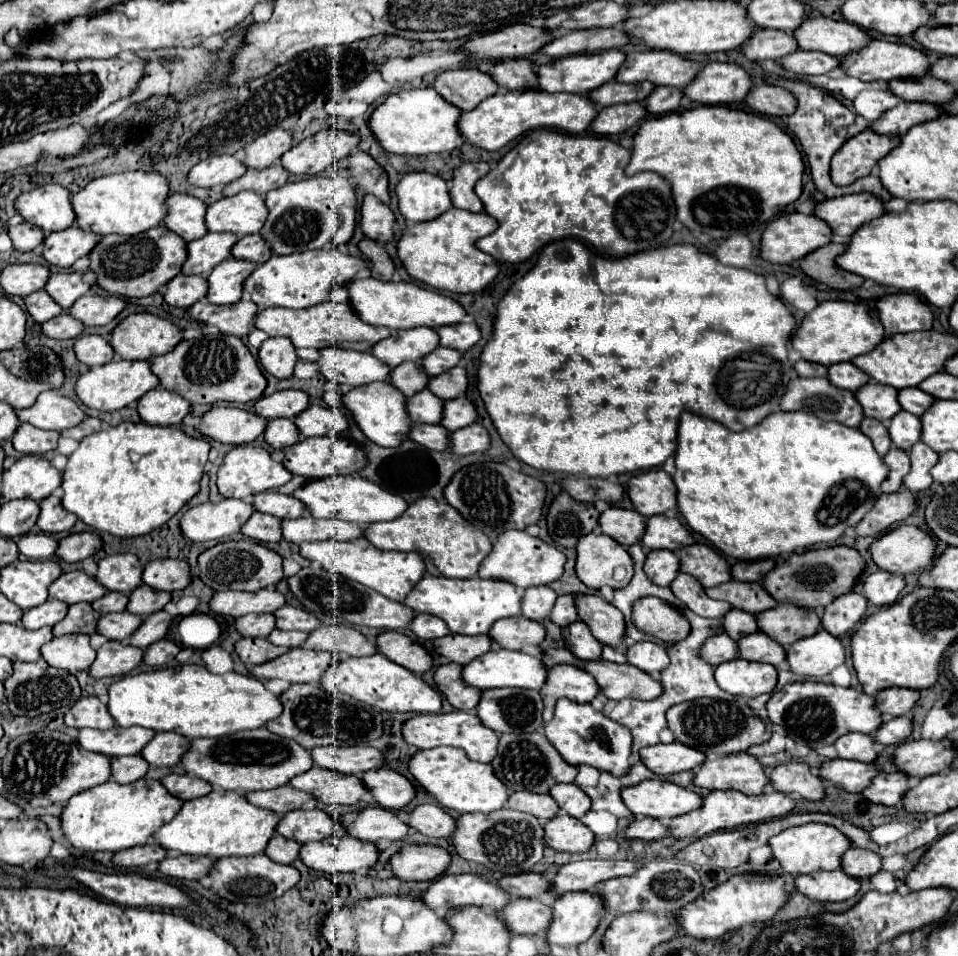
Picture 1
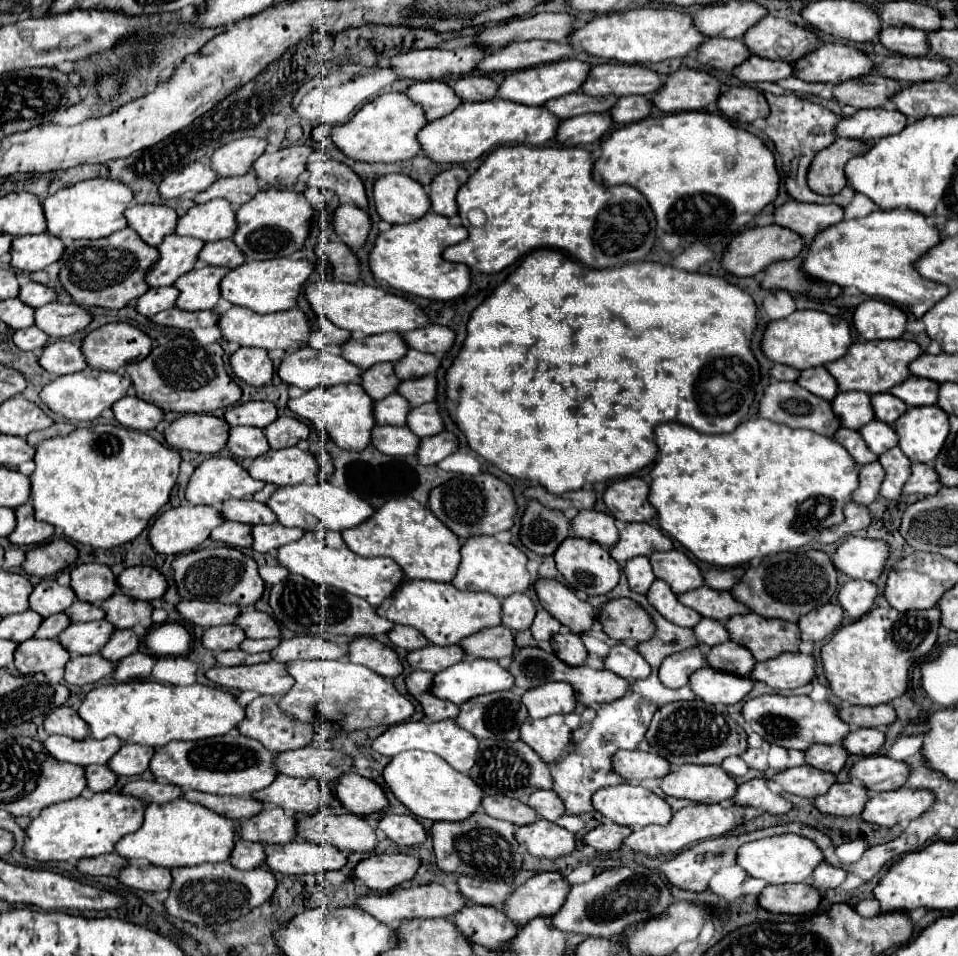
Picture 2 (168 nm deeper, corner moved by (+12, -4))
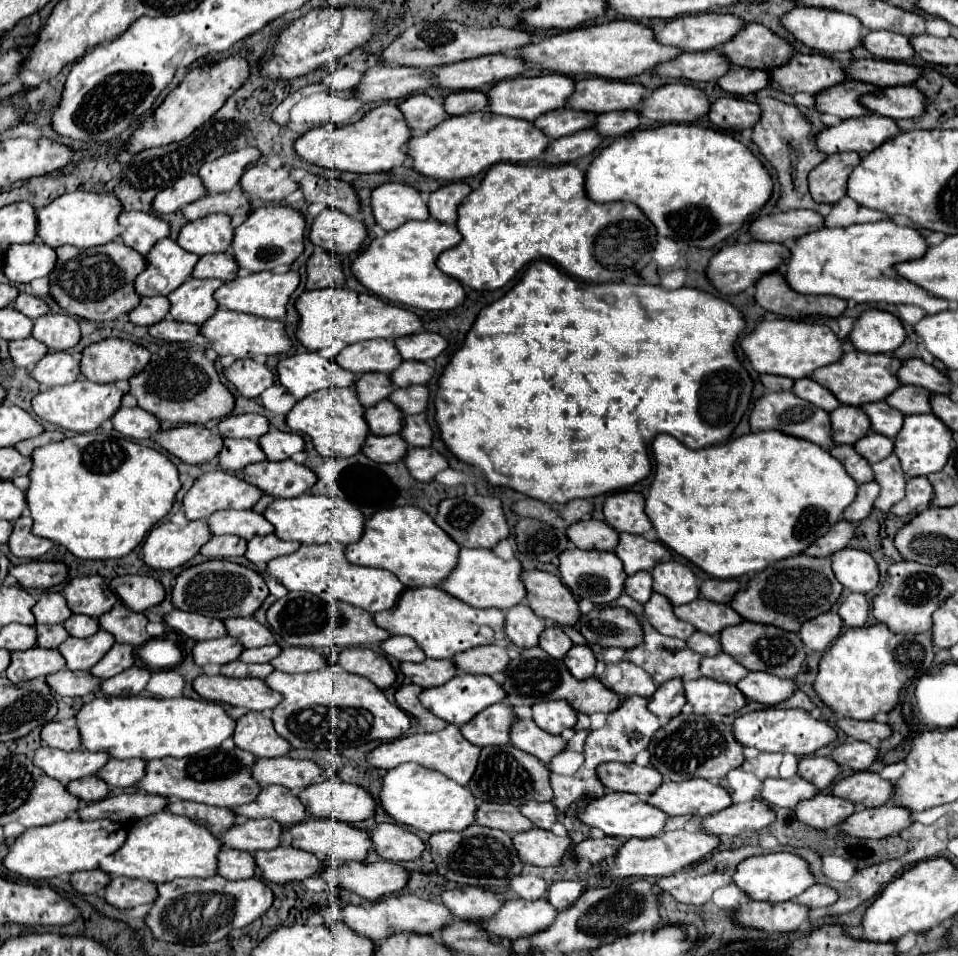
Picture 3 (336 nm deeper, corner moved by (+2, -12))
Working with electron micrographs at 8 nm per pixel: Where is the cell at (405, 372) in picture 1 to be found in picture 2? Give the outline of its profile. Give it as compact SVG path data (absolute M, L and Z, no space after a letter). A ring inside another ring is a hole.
M377 363L371 369L361 373L361 387L373 401L379 401L391 395L399 385L399 379L393 371L393 363Z

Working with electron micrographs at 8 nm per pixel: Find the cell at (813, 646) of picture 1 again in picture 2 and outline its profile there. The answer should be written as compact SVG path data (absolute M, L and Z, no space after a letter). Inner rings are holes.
M785 653L773 661L757 663L747 675L753 681L761 681L771 689L797 689L811 681L815 673L815 661L805 653Z

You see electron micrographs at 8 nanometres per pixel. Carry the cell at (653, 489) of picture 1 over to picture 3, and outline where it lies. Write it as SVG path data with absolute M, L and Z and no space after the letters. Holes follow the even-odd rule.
M621 491L607 497L603 507L607 523L615 531L643 535L653 525L645 513L645 497L635 491Z

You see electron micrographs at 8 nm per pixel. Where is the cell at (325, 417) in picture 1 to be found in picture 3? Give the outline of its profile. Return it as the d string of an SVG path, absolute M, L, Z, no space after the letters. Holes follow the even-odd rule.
M277 429L265 433L265 437L259 439L259 445L267 453L269 461L289 459L293 453L299 453L305 449L305 441L299 433L293 433L293 431L285 433L285 431L277 431Z

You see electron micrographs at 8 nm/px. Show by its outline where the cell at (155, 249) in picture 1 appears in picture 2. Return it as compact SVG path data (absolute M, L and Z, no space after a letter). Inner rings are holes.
M125 227L103 239L77 239L67 245L59 259L59 281L77 305L121 309L149 289L145 285L145 269L153 261L157 261L157 249L145 245L133 229Z

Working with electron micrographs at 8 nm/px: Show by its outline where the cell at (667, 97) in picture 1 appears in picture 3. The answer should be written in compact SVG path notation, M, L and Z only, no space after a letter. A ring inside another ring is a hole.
M611 111L611 113L601 113L597 117L595 129L605 137L621 137L639 129L639 125L641 125L639 111Z

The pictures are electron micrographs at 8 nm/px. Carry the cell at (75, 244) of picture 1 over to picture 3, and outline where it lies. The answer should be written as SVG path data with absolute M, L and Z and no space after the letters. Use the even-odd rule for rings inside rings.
M43 241L27 245L11 245L5 253L3 273L11 283L31 283L37 277L45 277L55 267L57 253L43 245Z

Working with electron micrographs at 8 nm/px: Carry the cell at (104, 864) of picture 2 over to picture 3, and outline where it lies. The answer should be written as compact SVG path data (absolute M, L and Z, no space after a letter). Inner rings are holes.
M91 869L91 871L73 873L69 881L79 893L103 895L103 889L107 887L107 881L111 881L111 877L107 877L107 873L99 873L99 869Z

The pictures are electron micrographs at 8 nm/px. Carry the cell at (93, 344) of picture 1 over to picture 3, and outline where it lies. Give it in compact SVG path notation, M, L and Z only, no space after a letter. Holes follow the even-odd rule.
M51 351L35 365L31 377L47 387L71 383L81 377L79 359L67 351Z

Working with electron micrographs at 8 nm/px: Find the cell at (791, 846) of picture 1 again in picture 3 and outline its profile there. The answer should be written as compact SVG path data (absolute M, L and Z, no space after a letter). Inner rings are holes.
M781 851L781 853L767 853L767 855L759 855L759 857L749 857L747 861L741 861L741 865L735 871L733 881L753 901L781 903L781 901L791 901L791 899L799 897L807 887L811 887L815 883L815 877L809 871L809 863L803 857Z

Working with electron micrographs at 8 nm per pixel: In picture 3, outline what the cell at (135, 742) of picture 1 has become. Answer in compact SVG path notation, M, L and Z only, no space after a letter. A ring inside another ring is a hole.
M39 747L33 757L35 765L39 765L49 777L61 779L63 783L81 779L87 775L95 775L107 761L107 753L87 753L83 751L61 751L51 747Z

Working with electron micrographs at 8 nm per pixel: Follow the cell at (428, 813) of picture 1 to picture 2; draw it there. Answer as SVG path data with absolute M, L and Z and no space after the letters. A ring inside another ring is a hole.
M383 815L377 825L387 839L401 847L421 845L425 841L425 829L413 815Z

